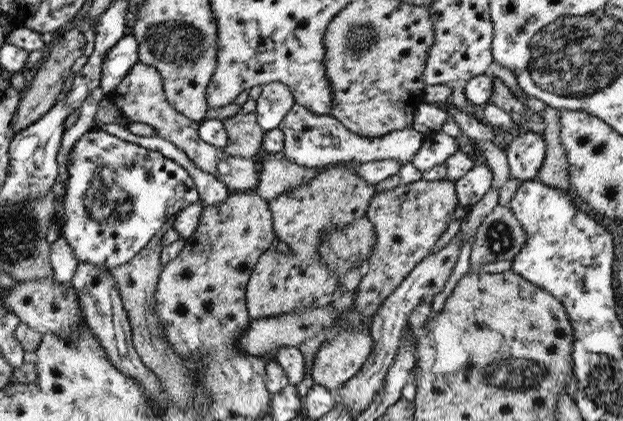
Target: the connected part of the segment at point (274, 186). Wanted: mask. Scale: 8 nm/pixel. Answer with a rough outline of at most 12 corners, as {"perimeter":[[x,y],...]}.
{"perimeter":[[281,151],[261,162],[253,192],[269,203],[317,176]]}

